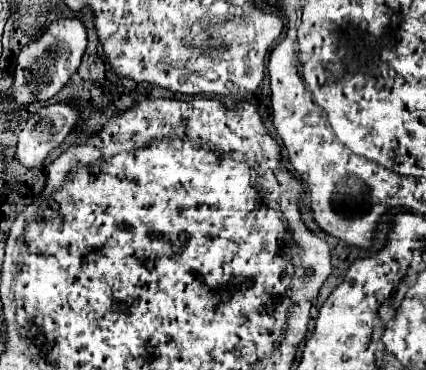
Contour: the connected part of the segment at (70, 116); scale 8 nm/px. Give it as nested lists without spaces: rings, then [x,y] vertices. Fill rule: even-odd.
[[[50,105],[32,115],[18,135],[16,157],[24,167],[40,167],[48,153],[58,147],[78,121],[74,105]]]

